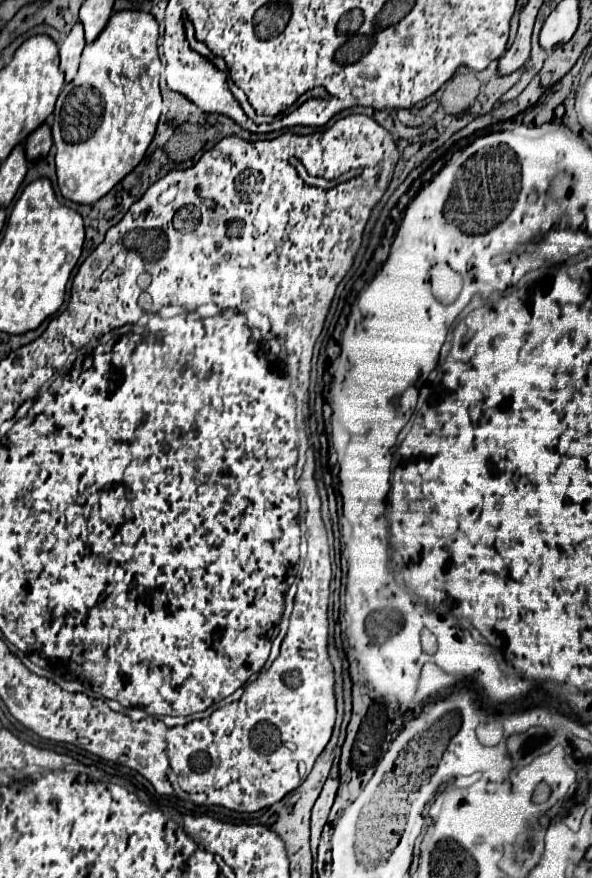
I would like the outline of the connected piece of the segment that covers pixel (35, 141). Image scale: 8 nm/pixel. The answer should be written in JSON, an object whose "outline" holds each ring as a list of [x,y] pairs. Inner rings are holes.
{"outline":[[[46,123],[40,125],[36,131],[32,131],[24,143],[28,161],[36,161],[38,157],[48,155],[50,147],[52,147],[52,133],[50,133],[50,127]]]}

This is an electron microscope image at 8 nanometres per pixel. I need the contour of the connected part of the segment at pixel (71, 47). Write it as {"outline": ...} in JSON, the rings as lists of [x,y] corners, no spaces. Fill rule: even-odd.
{"outline":[[[78,21],[72,27],[72,31],[68,33],[68,37],[64,39],[64,43],[60,45],[60,67],[66,73],[66,81],[72,81],[76,75],[76,71],[80,67],[80,55],[82,55],[84,45],[86,45],[84,27]]]}

